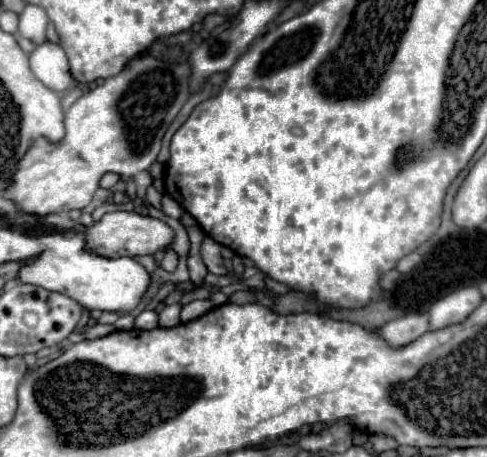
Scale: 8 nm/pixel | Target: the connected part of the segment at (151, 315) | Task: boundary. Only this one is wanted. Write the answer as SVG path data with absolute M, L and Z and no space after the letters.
M142 311L134 321L136 329L154 329L156 325L158 325L158 313L156 311Z

